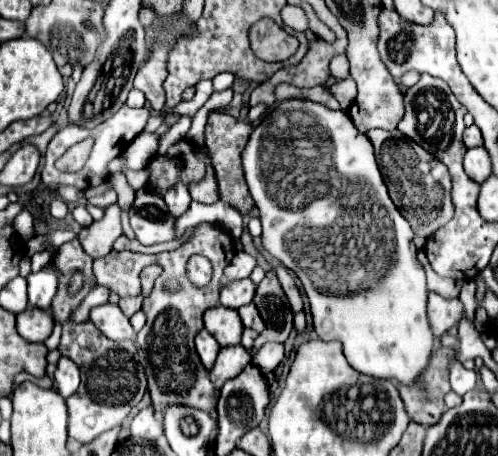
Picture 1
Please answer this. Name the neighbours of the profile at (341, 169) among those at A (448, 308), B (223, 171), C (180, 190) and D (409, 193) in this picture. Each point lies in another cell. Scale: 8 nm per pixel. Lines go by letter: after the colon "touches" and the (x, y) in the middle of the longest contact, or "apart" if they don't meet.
A: touches (428, 317)
B: touches (243, 170)
C: apart
D: touches (386, 185)

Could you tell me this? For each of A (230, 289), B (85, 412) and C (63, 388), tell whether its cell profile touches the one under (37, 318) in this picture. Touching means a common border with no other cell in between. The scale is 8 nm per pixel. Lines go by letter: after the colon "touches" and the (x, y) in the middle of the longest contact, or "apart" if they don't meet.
A: apart
B: touches (52, 316)
C: apart

